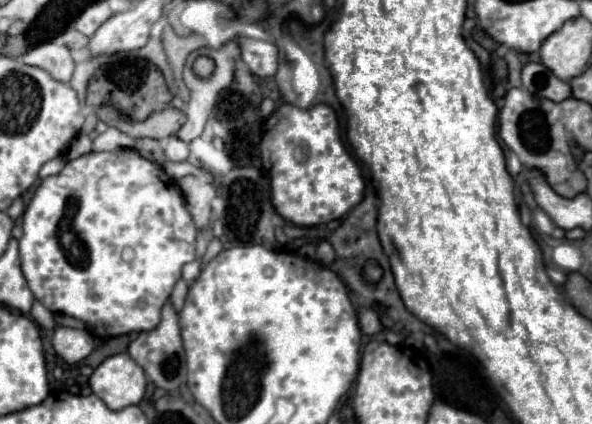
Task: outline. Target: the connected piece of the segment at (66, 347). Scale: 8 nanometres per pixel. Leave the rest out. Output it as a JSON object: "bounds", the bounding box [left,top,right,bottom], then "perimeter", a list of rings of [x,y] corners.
{"bounds":[53,327,93,365],"perimeter":[[[57,327],[53,335],[53,349],[65,363],[75,365],[93,351],[93,337],[83,329]]]}

